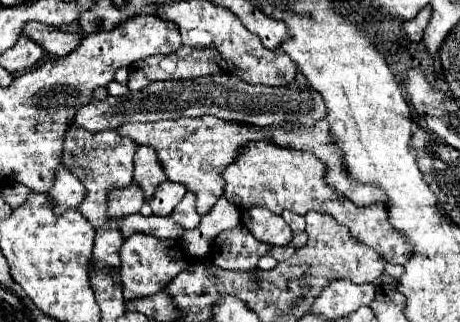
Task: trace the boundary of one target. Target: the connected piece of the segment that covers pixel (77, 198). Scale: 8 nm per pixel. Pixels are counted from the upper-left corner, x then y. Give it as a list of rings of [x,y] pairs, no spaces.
[[[59,165],[55,171],[55,185],[47,195],[55,203],[55,211],[61,213],[81,203],[81,199],[85,197],[85,187],[81,185],[81,181],[75,175],[67,173],[65,167]]]

